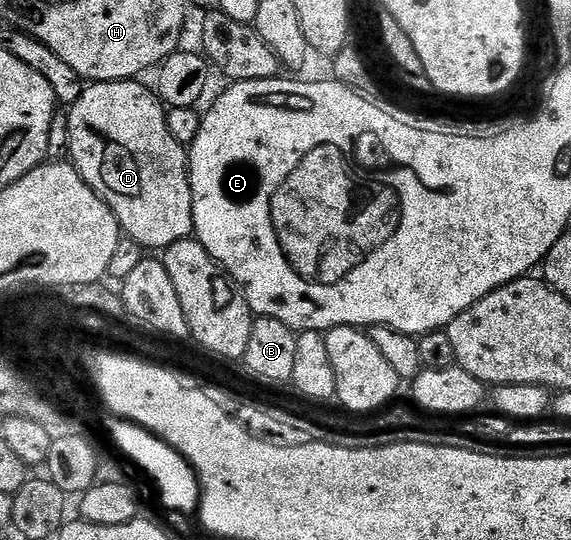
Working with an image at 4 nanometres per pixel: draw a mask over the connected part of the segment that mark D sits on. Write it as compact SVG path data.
M121 79L117 83L92 82L90 85L84 86L79 100L66 112L66 117L69 121L67 150L69 152L70 162L79 171L80 177L98 193L101 201L105 201L105 205L109 205L109 209L117 217L120 232L126 238L140 243L144 249L151 249L151 247L166 249L166 247L173 245L177 241L192 238L195 230L195 222L193 221L193 193L191 192L191 173L189 170L189 151L184 144L178 143L175 140L173 133L169 133L167 111L158 94L148 84L147 88L145 84L139 82L143 81Z

